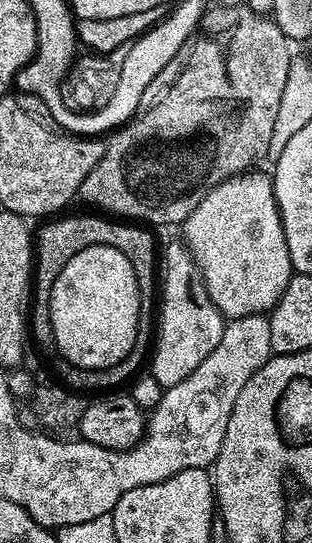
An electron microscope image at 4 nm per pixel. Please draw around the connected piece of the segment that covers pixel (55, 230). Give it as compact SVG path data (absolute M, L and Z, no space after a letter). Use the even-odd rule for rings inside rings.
M92 214L96 216L68 216L61 215L59 218L49 219L34 232L34 291L30 296L30 332L36 335L35 343L41 349L51 349L56 339L52 333L50 322L50 290L66 262L78 254L78 250L86 250L86 246L105 244L112 246L112 240L104 243L104 223L109 217L104 214ZM61 219L61 220L60 220ZM49 223L49 224L48 224ZM40 344L41 345L40 345Z

